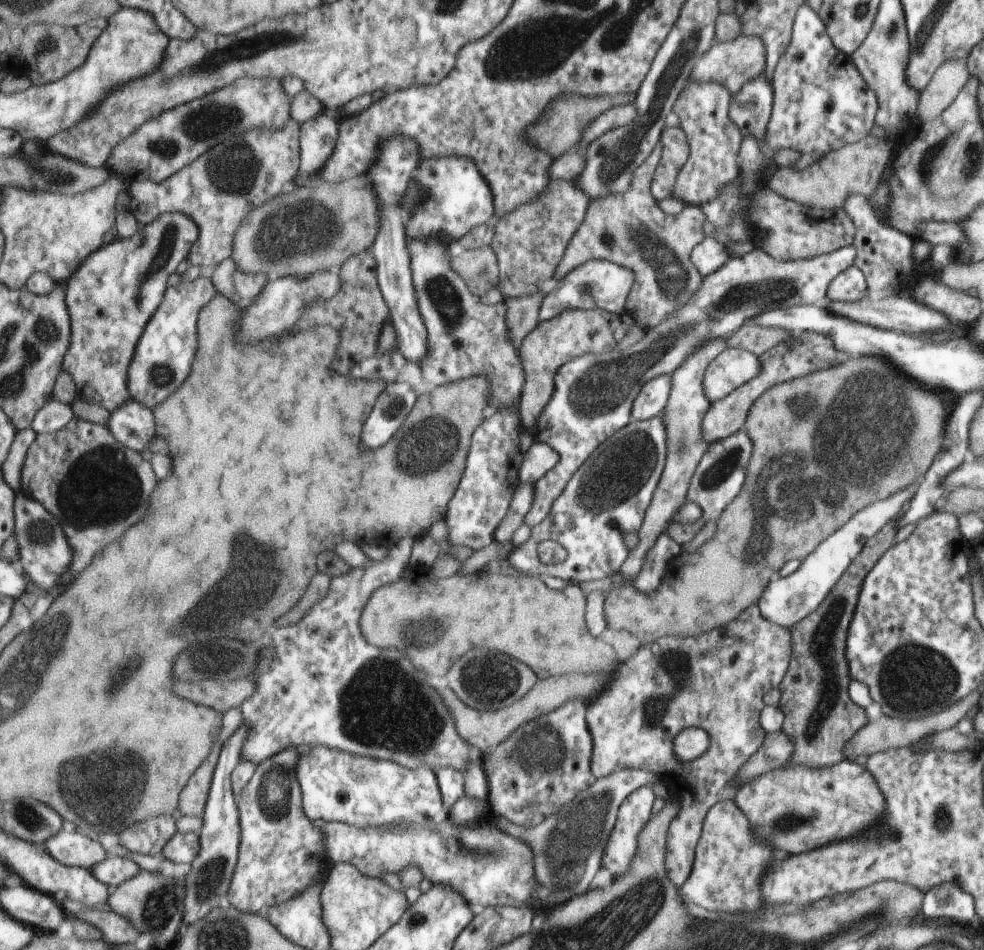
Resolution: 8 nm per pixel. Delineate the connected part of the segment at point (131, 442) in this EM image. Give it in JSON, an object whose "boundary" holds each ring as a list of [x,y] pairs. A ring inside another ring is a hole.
{"boundary":[[[137,397],[128,400],[122,408],[111,412],[109,427],[114,431],[118,440],[122,441],[127,448],[138,452],[150,448],[152,440],[159,432],[155,411]]]}

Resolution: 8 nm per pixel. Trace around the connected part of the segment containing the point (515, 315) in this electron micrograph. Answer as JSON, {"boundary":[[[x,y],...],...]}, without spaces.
{"boundary":[[[528,294],[520,298],[510,298],[505,304],[509,307],[507,323],[513,344],[519,349],[523,338],[532,332],[539,323],[538,315],[544,295]]]}

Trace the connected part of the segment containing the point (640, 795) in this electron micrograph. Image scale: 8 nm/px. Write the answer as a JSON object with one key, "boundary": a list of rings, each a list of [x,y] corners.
{"boundary":[[[652,785],[641,786],[631,792],[624,802],[619,806],[616,814],[616,822],[614,822],[614,828],[608,837],[606,842],[606,848],[602,852],[602,866],[606,866],[606,869],[612,876],[612,882],[616,878],[622,878],[629,874],[631,865],[634,862],[634,856],[638,852],[638,836],[645,830],[646,824],[652,818],[652,803],[657,798],[657,793],[654,792]]]}

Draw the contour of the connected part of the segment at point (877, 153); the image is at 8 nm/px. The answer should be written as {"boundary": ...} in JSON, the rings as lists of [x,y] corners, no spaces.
{"boundary":[[[865,136],[860,142],[848,144],[840,151],[829,152],[802,170],[778,169],[778,172],[767,184],[774,192],[792,199],[810,208],[822,210],[840,210],[845,208],[846,199],[850,195],[862,194],[869,197],[874,194],[880,184],[881,175],[892,162],[892,140]]]}

